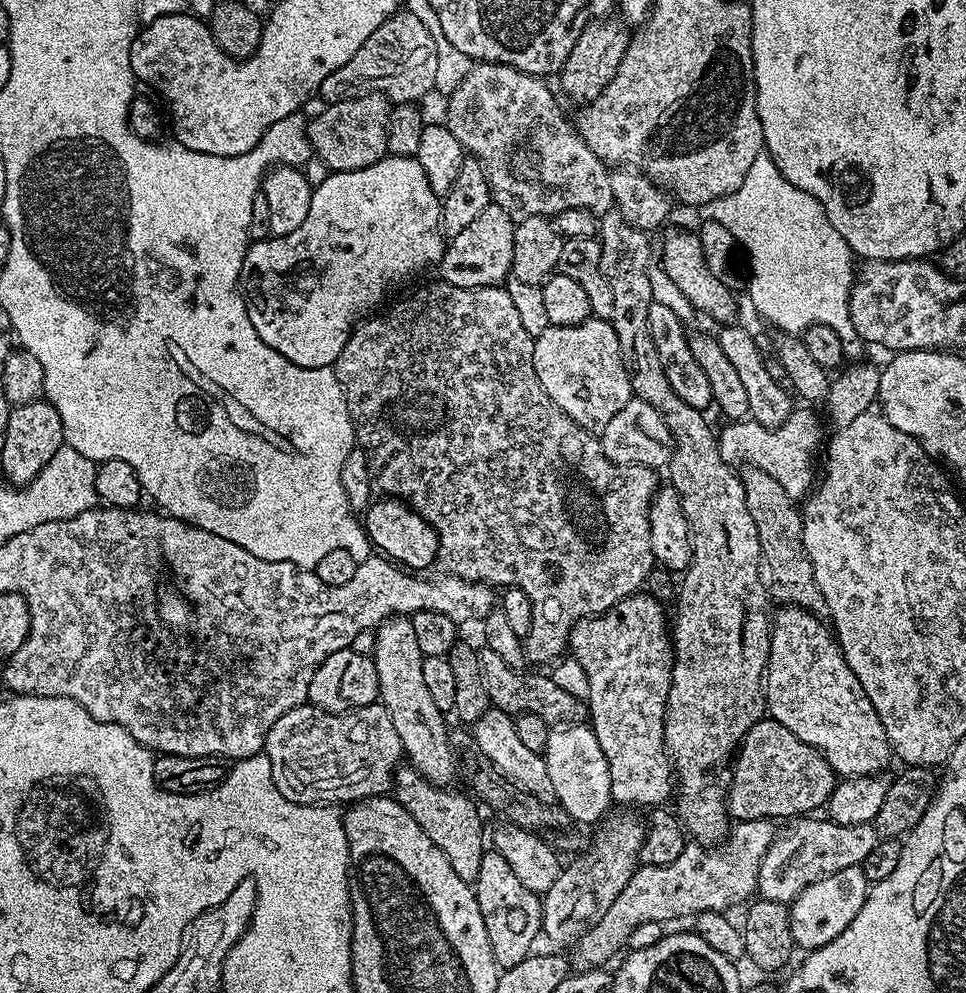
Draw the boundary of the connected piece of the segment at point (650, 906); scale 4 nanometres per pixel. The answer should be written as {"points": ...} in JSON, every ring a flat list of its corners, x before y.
{"points":[[742,820,731,829,726,846,685,843,682,854,670,866,637,867,626,886,614,898,610,910,600,921,580,935,574,945,576,960,584,970,596,970,627,945,630,934,642,922,669,922,683,916,695,918,701,912,727,913,735,904,743,905,757,895,758,870,768,847,774,843,778,828,770,820]]}

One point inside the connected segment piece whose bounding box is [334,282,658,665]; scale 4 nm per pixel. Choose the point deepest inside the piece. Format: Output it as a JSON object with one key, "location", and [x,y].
{"location":[442,392]}

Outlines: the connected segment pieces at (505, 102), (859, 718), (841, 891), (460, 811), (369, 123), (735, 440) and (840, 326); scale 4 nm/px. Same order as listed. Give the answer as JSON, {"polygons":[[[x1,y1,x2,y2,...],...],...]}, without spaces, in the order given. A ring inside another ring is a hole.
{"polygons":[[[473,63,469,73,462,79,462,82,458,83,457,88,446,100,448,102,446,123,450,134,454,134,454,138,458,138,458,142,464,148,465,153,471,154,475,159,479,160,486,174,488,188,492,192,492,203,502,206,502,210,506,210,506,214,510,214,512,220,519,222,526,218,534,218,535,216,555,218,562,210,574,210,575,208,591,212,597,218,604,216,607,212,613,211,614,208,614,190,610,190,612,172,609,165,603,164,598,158,598,154,594,154,594,150,590,150,590,146,586,146,586,142,580,137,579,131,574,127,573,121,571,124,564,117,564,112,560,109,559,102,556,101,557,93,555,91,552,93,544,84,547,83,541,77,531,76,522,70,511,68,505,64]],[[780,606,775,609,772,622,772,652,768,656,766,683,764,685,764,703,766,712,773,720,777,720,794,738,814,746,830,762,837,777,874,776,885,771,888,759,893,759,892,744,886,738,886,730,878,718,878,710,870,698,866,698,866,690,862,690,862,682,854,678,854,670,844,661,840,652,840,641,836,639,833,629,820,621,821,617,804,608]],[[860,866,838,870,838,874,830,874,806,886,806,890,798,894,788,910,793,945,797,949,811,950,834,942,834,938,838,938,838,934,842,934,842,930,854,922,854,914,862,910,862,902,868,896,869,887,864,869]],[[401,766,394,773,394,798,412,815,414,822,418,822,418,826,422,826,426,834,430,834,430,842,434,842,438,850,442,850,442,854,450,858,454,874,458,874,458,878,474,882,478,878,478,870,482,867,482,858,486,851,486,832,484,836,484,824,476,809,477,801,469,798,463,791,456,791,435,788,411,766]],[[365,92,358,96,349,96,346,100,331,101,313,119,310,124,312,151,321,159,329,172,362,170,388,151,388,109,390,101,380,92]],[[808,406,797,407,790,414,790,418,786,418,786,422,782,422,782,426,777,428,767,428,762,426,757,420,745,418,735,422,725,423,724,429,719,429,718,439,720,441,720,453,726,463,733,466,751,466,760,468,766,474,770,474,770,478,774,478,774,482,778,482,778,486,782,486,782,490,786,490,786,494,790,499,800,502,809,495,810,489,814,484,814,476,812,480,812,455,816,452,816,447,820,444,820,420,815,416,813,409]],[[767,154,754,158,746,182,730,194,706,206,714,222,722,222,748,255,752,271,746,280,746,293,756,312,769,320,780,334,803,334,815,324,830,326,844,340,844,355,849,361,861,359,861,341,850,322,850,290,854,279,854,257,846,238,834,230,826,210,806,190,798,190,782,178]]]}

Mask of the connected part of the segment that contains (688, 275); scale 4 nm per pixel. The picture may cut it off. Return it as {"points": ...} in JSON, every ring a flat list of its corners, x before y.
{"points":[[670,228,663,233,665,236,662,242,662,264,660,264,662,271,678,286,678,290,686,295,697,313,706,314,722,326,735,323,738,318,735,293,710,270,702,251,699,233,693,229,690,231,684,228]]}

